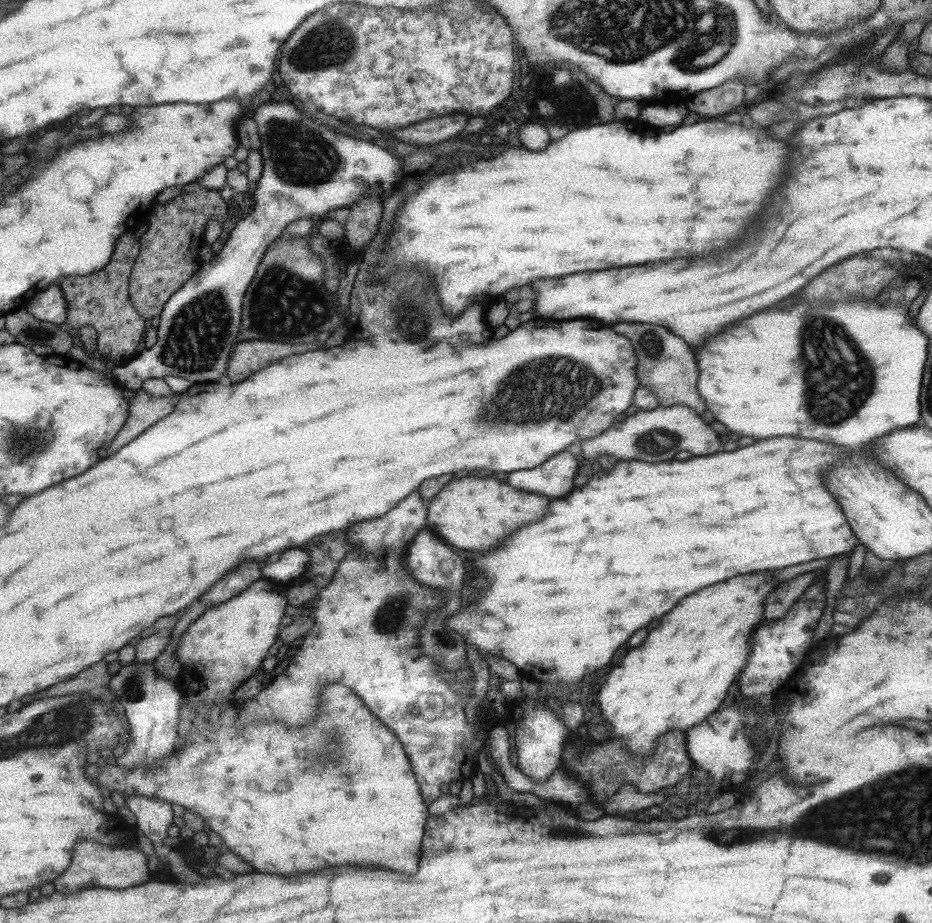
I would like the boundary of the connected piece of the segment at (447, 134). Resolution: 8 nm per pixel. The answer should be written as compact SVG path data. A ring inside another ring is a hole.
M461 113L449 114L449 118L433 118L413 126L397 128L389 136L407 144L433 145L460 134L468 118L468 115Z

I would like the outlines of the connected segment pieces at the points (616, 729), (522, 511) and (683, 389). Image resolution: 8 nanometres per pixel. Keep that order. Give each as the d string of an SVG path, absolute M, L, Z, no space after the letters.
M747 574L719 582L697 594L689 594L685 602L677 604L677 610L669 610L649 638L641 646L627 652L621 664L613 668L603 688L599 690L599 710L603 720L611 726L611 738L621 738L629 746L632 757L648 757L656 745L657 737L672 730L686 732L715 713L723 702L735 674L745 667L749 657L749 644L754 632L763 624L763 600L774 592L777 580L773 574Z
M465 476L461 480L451 480L449 490L445 484L439 496L434 495L433 499L426 502L426 505L429 508L429 518L426 517L425 528L433 530L435 535L441 535L445 542L455 548L489 552L513 530L541 520L549 506L549 498L519 492L497 480Z
M622 322L615 326L617 334L630 340L638 360L636 377L638 386L645 387L658 398L659 407L683 405L701 414L705 410L703 397L698 393L698 364L692 348L681 337L664 326L653 323Z

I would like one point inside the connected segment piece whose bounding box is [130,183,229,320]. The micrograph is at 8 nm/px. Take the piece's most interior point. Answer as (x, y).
(171, 254)

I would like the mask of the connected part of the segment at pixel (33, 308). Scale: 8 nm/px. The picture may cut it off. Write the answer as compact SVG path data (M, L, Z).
M53 284L37 293L31 302L27 303L26 310L45 322L59 325L68 322L68 303L59 284L57 286Z

